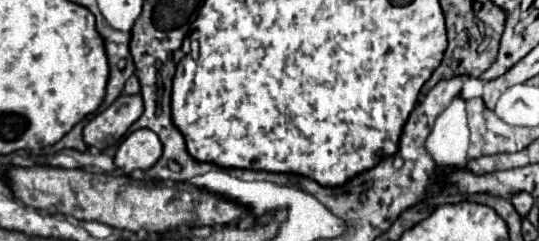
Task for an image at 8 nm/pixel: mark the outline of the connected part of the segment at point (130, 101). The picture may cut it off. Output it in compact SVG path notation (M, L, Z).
M121 94L107 110L97 114L85 128L83 128L83 140L87 146L105 150L109 146L119 144L119 140L125 136L127 128L143 114L143 102L141 96L125 96Z

